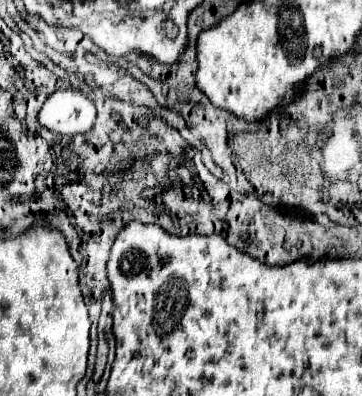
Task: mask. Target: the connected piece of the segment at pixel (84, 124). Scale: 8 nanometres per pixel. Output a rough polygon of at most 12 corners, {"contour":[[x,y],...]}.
{"contour":[[58,89],[38,121],[54,135],[92,129],[96,107],[76,89]]}

